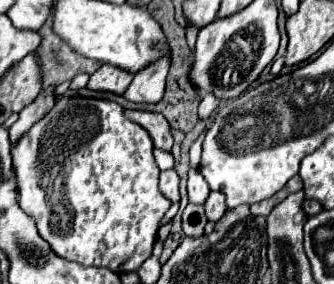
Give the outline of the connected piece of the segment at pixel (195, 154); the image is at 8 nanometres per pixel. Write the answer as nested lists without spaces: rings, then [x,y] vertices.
[[[204,130],[199,138],[192,144],[190,151],[189,151],[189,157],[190,157],[190,166],[193,169],[198,169],[200,158],[201,158],[201,151],[202,151],[202,142],[205,138],[207,130]]]

